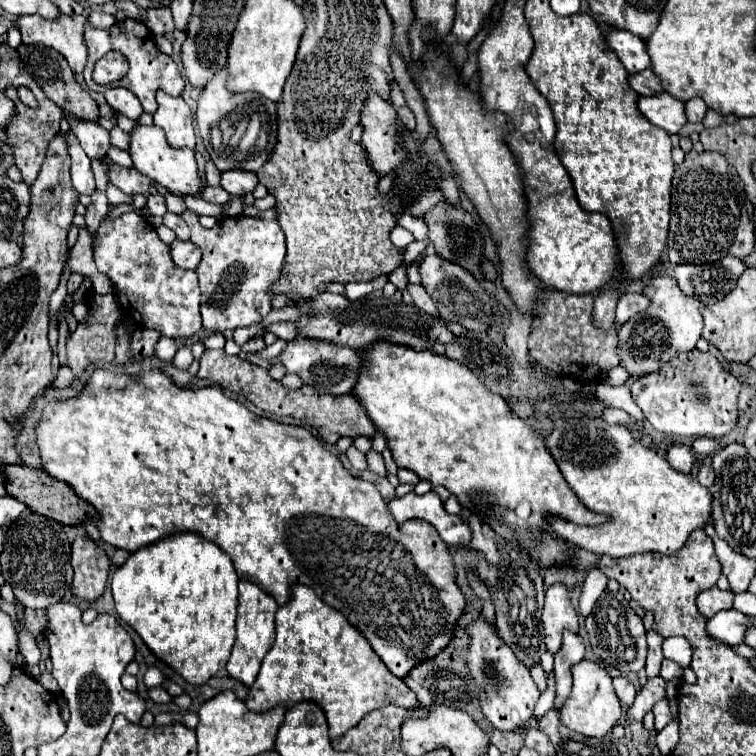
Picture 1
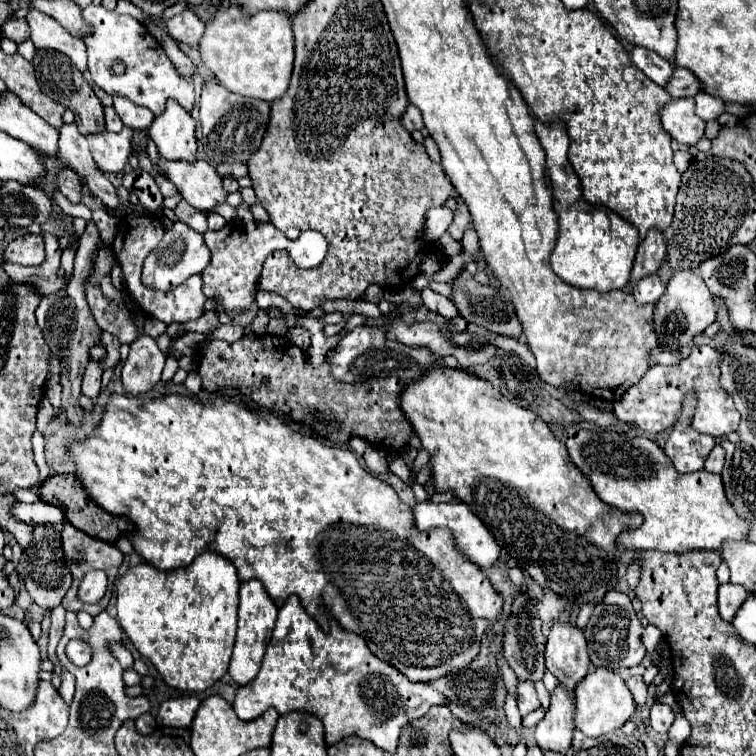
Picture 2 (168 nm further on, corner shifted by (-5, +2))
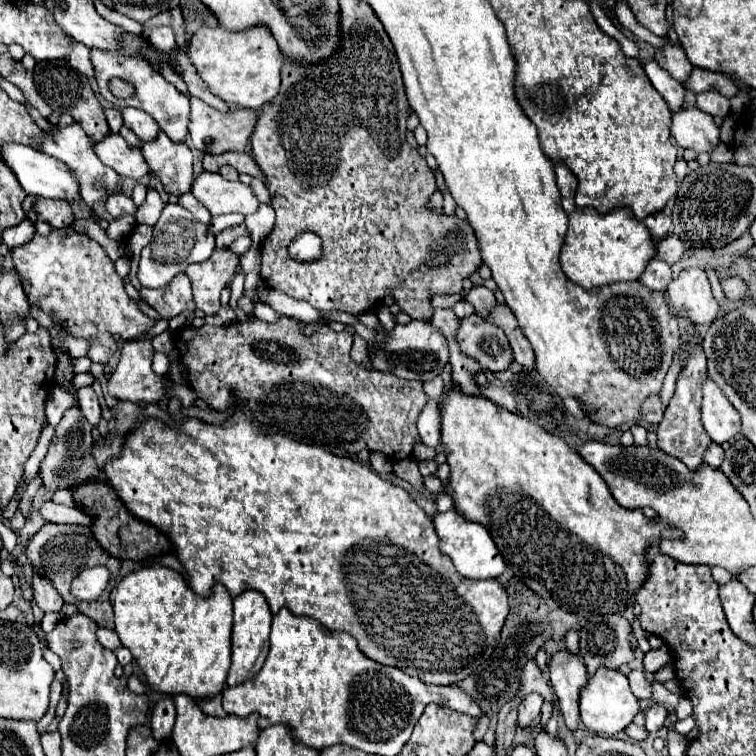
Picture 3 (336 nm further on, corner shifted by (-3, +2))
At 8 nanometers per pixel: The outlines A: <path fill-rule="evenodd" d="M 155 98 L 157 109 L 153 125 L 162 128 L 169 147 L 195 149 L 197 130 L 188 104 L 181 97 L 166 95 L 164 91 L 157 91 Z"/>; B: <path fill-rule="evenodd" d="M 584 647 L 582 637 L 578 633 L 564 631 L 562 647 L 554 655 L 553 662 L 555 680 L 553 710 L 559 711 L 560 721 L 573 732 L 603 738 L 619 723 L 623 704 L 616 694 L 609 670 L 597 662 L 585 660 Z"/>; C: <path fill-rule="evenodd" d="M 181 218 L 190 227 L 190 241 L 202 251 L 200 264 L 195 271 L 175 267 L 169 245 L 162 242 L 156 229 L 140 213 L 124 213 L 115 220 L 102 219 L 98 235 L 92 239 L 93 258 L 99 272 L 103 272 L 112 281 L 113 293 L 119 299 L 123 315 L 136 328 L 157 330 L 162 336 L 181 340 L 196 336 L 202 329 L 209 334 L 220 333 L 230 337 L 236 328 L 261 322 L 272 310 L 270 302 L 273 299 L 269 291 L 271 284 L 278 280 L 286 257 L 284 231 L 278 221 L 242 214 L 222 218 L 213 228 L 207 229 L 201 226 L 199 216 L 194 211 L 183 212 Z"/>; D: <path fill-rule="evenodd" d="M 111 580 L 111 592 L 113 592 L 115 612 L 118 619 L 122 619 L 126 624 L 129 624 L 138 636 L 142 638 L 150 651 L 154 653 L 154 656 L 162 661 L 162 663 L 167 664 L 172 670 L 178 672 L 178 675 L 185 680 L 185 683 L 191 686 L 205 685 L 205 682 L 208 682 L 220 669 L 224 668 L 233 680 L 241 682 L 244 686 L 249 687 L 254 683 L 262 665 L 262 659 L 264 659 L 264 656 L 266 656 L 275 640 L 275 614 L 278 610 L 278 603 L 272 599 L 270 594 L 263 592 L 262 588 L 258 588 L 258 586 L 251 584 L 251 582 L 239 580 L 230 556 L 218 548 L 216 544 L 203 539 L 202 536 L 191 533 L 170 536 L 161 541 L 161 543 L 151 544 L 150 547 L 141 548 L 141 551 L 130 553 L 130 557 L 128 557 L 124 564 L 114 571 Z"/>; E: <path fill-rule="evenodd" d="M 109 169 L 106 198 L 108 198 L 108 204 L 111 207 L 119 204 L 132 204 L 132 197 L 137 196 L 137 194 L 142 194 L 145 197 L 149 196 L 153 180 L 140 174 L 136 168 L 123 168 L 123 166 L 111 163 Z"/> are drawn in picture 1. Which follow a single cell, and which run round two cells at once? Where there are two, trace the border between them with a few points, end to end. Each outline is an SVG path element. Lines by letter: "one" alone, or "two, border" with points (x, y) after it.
A: one
B: two, border (584, 659), (578, 661), (570, 669), (572, 677), (571, 690), (559, 710)
C: two, border (195, 270), (200, 290), (200, 316), (203, 328)
D: two, border (239, 580), (237, 614), (235, 617), (236, 631), (225, 667)
E: two, border (109, 183), (116, 185), (131, 197)

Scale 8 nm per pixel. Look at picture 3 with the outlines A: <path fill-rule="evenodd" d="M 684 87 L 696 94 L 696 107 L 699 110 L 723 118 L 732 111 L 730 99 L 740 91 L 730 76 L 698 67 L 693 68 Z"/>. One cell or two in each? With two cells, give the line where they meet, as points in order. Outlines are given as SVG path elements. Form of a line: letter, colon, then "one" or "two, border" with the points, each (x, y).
A: two, border (696, 95), (699, 92), (714, 90), (722, 93), (729, 99)

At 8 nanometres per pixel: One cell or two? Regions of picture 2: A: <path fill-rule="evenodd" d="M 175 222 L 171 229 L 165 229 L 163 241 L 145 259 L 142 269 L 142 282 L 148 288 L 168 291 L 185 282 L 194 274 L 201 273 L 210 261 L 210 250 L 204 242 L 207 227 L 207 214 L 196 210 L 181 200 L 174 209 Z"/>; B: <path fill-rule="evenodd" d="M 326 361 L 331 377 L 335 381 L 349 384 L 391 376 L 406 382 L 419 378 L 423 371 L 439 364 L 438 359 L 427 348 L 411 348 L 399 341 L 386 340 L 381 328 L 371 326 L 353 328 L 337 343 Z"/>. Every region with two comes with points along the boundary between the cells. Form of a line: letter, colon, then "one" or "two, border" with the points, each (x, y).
A: two, border (175, 221), (182, 221), (202, 234)
B: one

